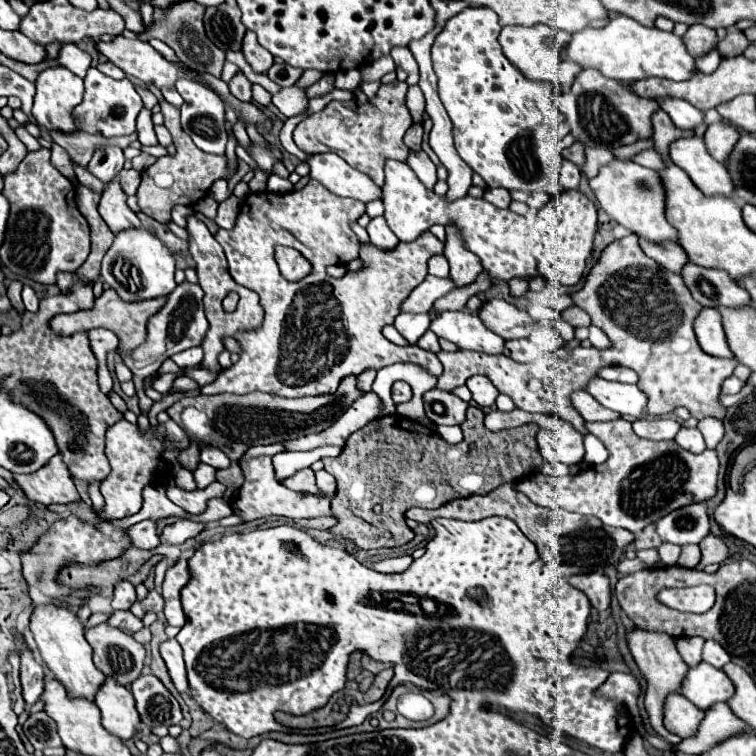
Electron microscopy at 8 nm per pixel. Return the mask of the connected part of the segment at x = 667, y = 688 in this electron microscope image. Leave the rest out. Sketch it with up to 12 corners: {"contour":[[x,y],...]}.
{"contour":[[635,628],[629,650],[647,680],[645,710],[661,738],[663,704],[687,674],[671,636]]}

